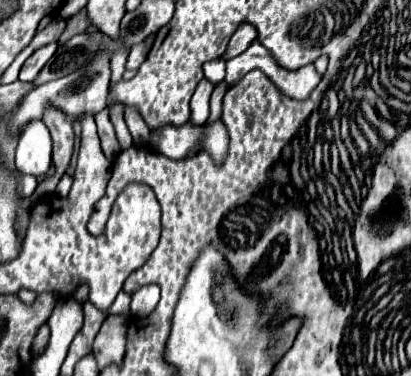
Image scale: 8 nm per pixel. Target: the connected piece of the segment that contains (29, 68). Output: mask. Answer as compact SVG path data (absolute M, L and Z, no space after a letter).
M51 42L51 44L47 44L47 46L35 50L35 52L31 54L31 58L25 60L25 64L23 64L21 72L19 72L19 80L23 80L23 82L33 82L35 76L39 74L39 70L45 66L45 62L55 54L57 46L59 46L57 42Z

